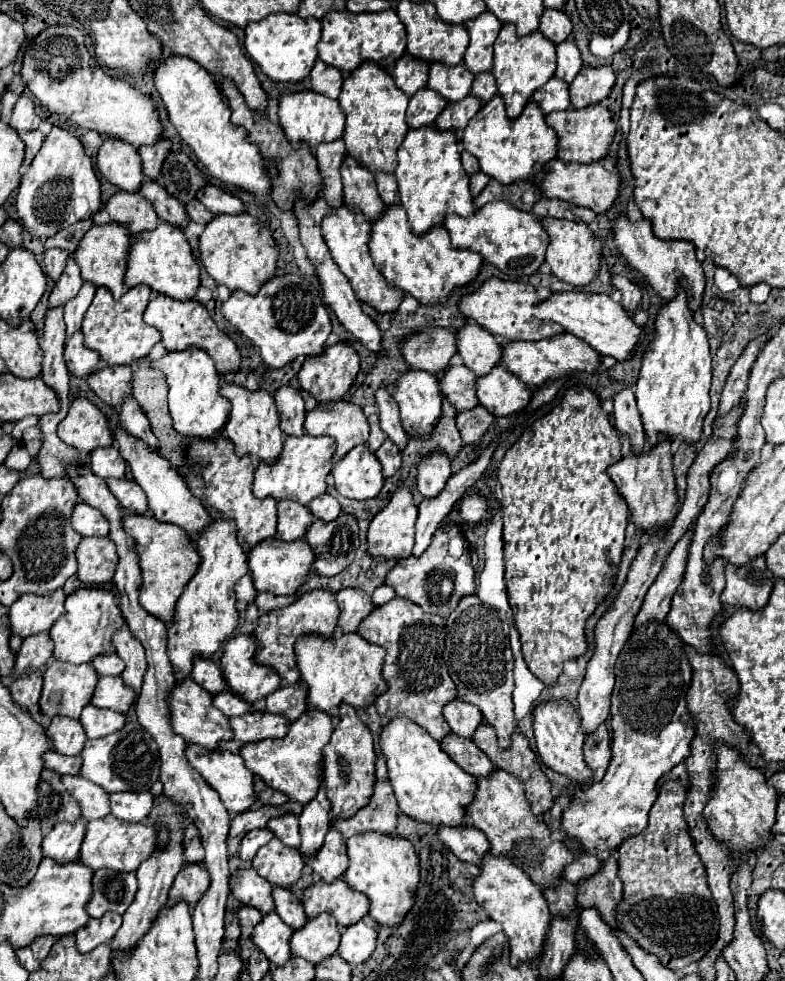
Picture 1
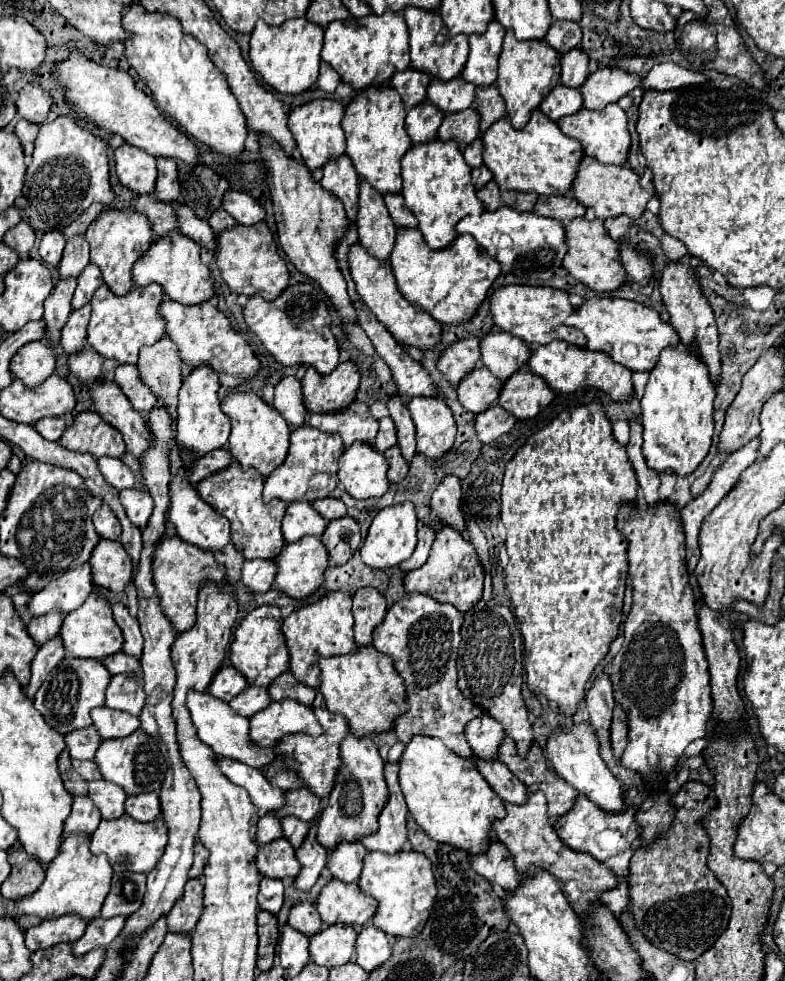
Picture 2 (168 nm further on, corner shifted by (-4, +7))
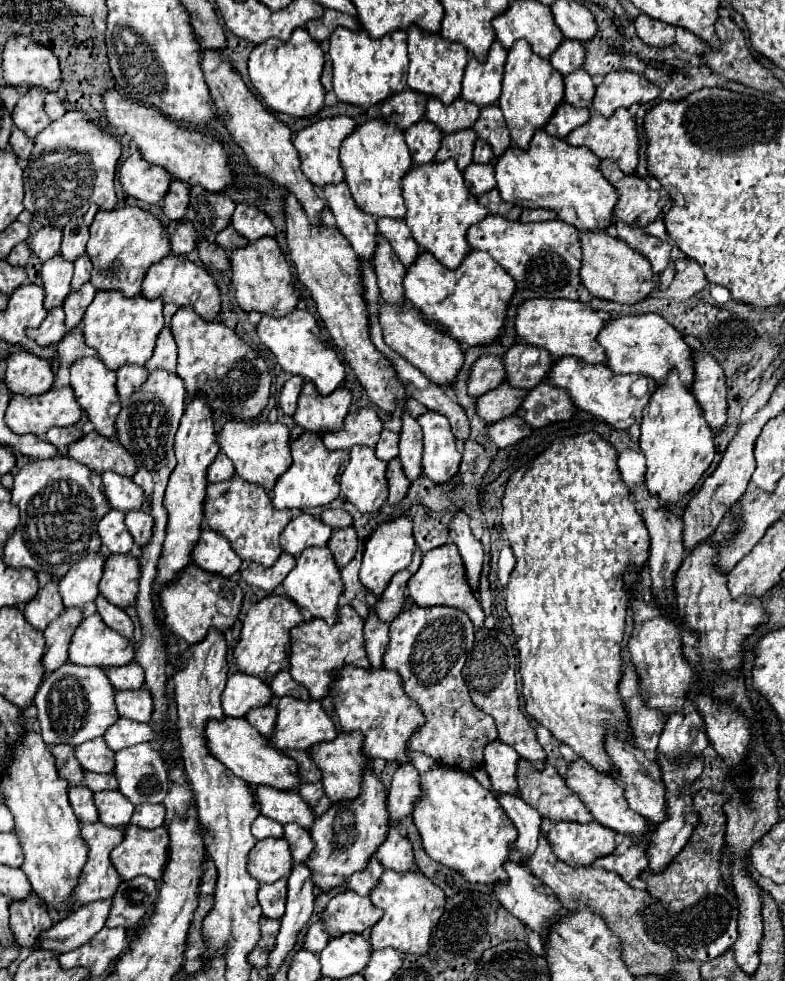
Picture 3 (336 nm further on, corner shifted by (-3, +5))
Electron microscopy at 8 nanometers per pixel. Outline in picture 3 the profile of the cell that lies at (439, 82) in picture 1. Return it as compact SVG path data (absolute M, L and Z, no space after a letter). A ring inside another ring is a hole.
M458 96L450 106L440 104L440 100L428 100L426 106L426 118L434 122L442 132L456 132L464 128L472 128L478 118L480 108L472 102L464 102L462 96Z

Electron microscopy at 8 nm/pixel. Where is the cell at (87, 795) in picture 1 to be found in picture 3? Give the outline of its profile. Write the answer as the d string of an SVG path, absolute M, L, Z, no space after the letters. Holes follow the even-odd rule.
M102 790L94 792L94 802L100 812L100 822L108 826L124 826L130 822L134 806L124 794L118 790Z

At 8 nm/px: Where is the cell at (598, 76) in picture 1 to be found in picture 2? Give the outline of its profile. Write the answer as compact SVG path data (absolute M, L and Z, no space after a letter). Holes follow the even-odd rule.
M599 68L581 86L583 102L587 110L605 110L607 104L617 102L631 90L641 86L641 76L629 74L621 68Z

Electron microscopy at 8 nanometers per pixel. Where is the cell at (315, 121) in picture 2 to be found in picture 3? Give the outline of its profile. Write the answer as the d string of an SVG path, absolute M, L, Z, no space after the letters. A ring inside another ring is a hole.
M332 116L332 118L320 118L296 134L294 146L300 154L302 170L312 184L324 186L324 184L336 184L336 182L344 180L344 170L342 170L342 164L338 158L340 142L348 136L348 132L354 130L354 126L356 126L356 122L350 116Z

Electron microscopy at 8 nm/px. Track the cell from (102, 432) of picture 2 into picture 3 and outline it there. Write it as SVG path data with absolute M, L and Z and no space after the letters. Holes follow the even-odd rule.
M88 432L84 440L78 440L76 444L70 444L68 456L78 460L80 464L92 468L94 472L102 474L106 470L114 470L122 476L132 476L136 472L136 464L130 456L130 452L114 440L108 440L100 436L98 432Z

